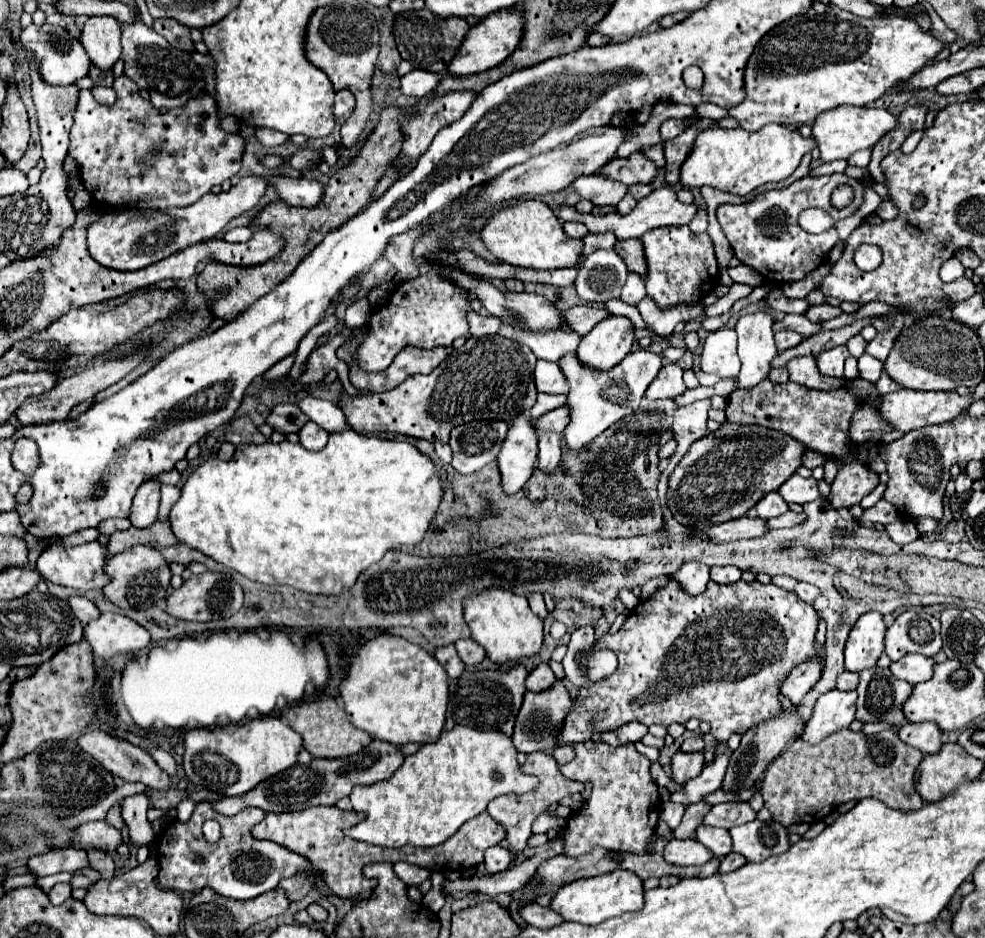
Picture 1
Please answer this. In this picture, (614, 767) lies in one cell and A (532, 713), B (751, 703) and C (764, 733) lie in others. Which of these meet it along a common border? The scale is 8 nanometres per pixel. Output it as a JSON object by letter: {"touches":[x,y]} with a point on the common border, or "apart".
{"A":"apart","B":{"touches":[581,741]},"C":"apart"}

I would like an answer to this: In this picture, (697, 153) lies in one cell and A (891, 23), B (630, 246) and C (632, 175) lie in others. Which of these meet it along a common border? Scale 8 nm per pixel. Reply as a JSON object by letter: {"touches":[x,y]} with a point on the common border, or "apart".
{"A":{"touches":[765,125]},"B":"apart","C":"apart"}

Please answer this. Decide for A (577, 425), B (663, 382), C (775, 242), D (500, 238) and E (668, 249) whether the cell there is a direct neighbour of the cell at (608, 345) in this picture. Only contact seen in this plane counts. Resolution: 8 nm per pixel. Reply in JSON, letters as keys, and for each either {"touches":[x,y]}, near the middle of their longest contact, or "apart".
{"A":{"touches":[600,368]},"B":"apart","C":"apart","D":"apart","E":"apart"}

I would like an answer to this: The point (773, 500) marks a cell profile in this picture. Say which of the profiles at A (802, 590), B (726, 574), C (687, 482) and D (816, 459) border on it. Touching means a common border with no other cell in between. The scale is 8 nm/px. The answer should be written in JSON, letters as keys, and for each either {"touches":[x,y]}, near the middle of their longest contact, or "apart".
{"A":"apart","B":"apart","C":{"touches":[762,498]},"D":"apart"}

